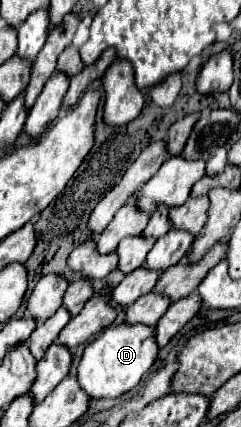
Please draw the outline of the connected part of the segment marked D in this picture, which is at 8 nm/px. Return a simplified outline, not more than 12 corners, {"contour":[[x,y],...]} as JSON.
{"contour":[[108,327],[86,345],[90,399],[134,389],[158,355],[154,327]]}

